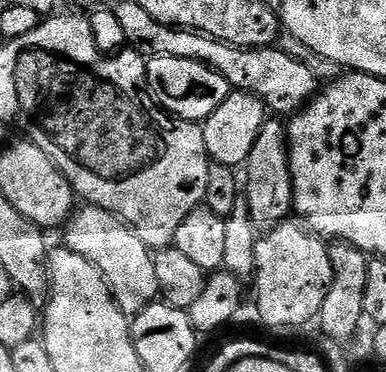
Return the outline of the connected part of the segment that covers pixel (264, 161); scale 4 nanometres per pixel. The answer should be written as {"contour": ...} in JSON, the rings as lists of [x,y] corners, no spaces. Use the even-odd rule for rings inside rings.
{"contour":[[[266,119],[263,130],[259,130],[259,138],[255,138],[255,146],[251,146],[251,154],[243,165],[243,199],[251,210],[251,222],[255,222],[259,230],[277,228],[290,219],[293,212],[293,175],[289,169],[287,128],[280,119]]]}

